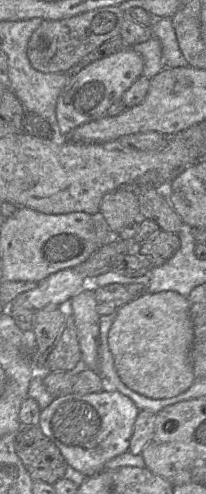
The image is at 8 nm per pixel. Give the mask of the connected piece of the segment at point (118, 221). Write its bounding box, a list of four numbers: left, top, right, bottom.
[99,188,141,235]

